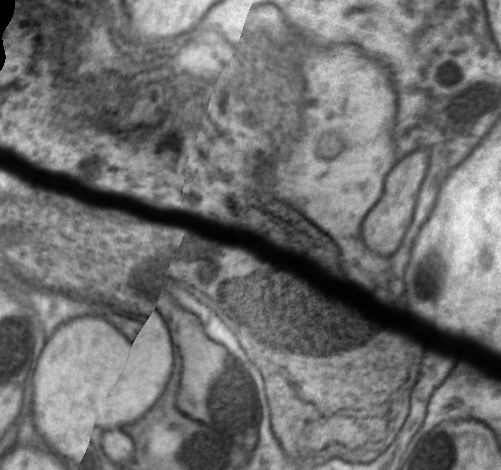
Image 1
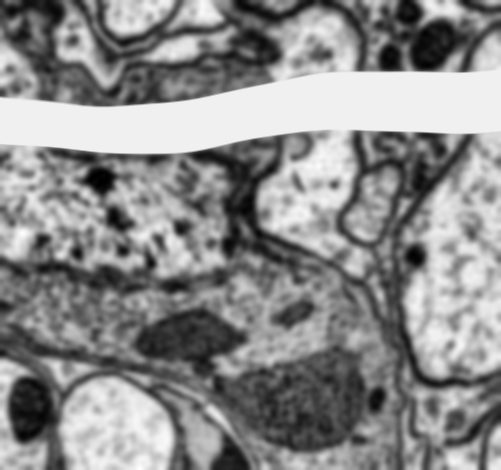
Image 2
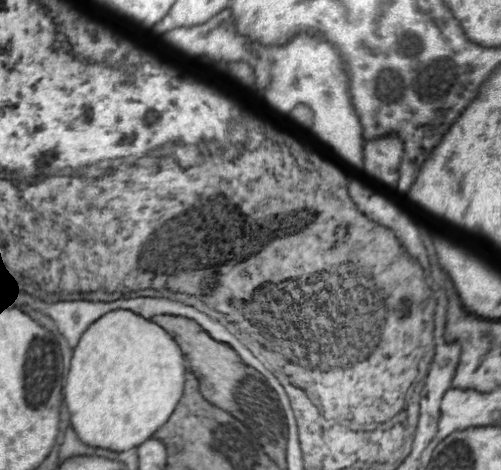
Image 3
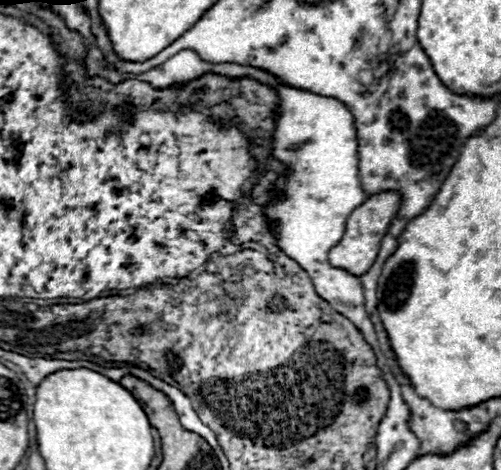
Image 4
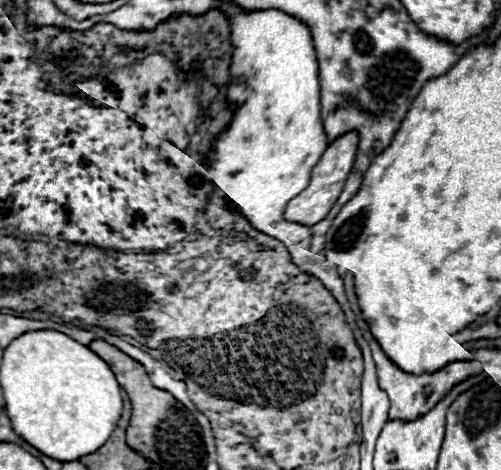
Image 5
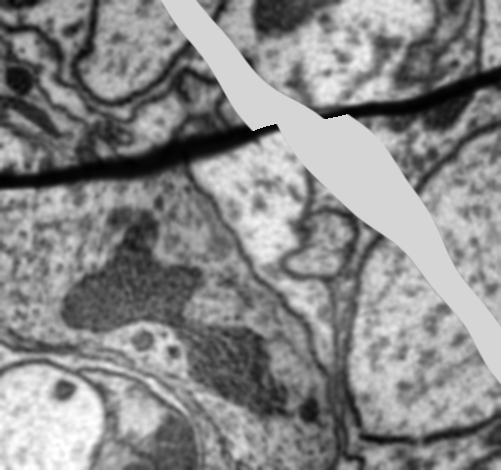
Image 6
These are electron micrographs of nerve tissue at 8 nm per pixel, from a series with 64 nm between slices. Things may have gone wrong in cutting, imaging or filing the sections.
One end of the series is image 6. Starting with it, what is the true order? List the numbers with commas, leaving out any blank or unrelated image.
6, 3, 2, 1, 5, 4

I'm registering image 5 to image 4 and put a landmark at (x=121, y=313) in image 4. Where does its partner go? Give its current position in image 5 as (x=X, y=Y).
(x=95, y=274)

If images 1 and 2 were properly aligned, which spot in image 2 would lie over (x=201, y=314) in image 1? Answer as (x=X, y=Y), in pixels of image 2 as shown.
(x=199, y=399)

